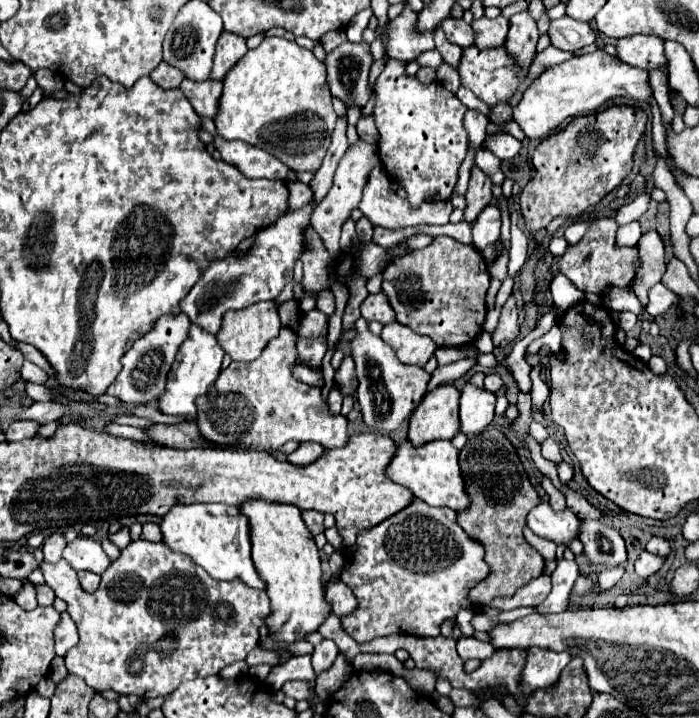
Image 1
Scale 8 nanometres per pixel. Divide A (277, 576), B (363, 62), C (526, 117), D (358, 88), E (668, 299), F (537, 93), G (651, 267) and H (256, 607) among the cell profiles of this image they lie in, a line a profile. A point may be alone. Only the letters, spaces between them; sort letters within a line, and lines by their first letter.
A
B D
C F
E
G
H

